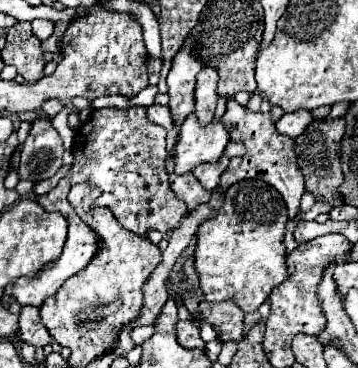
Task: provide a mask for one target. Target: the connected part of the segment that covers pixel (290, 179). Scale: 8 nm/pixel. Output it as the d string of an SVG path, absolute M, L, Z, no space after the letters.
M228 98L226 100L226 112L222 116L222 124L226 126L228 134L230 134L230 140L238 140L238 142L244 142L248 152L246 156L242 158L242 164L240 168L236 170L226 170L220 178L220 192L226 192L232 184L236 184L238 180L248 180L248 178L258 178L258 180L264 180L268 182L270 186L274 186L286 206L288 206L288 216L290 220L294 220L300 212L300 200L302 200L302 194L306 192L304 188L304 176L298 168L298 158L296 158L296 152L294 152L294 140L280 134L270 118L270 114L262 114L262 112L252 112L244 106L240 106L234 98Z

